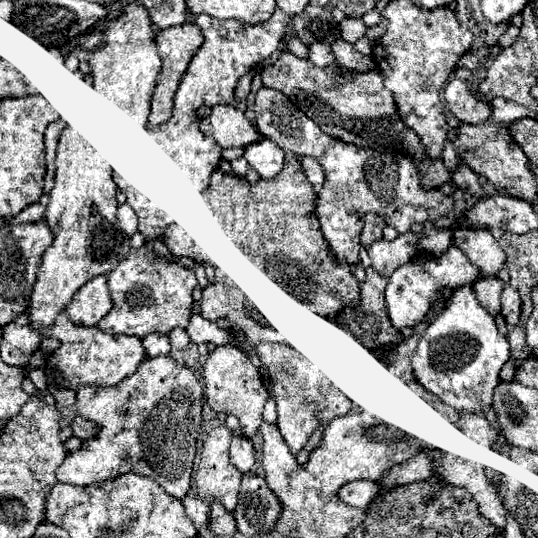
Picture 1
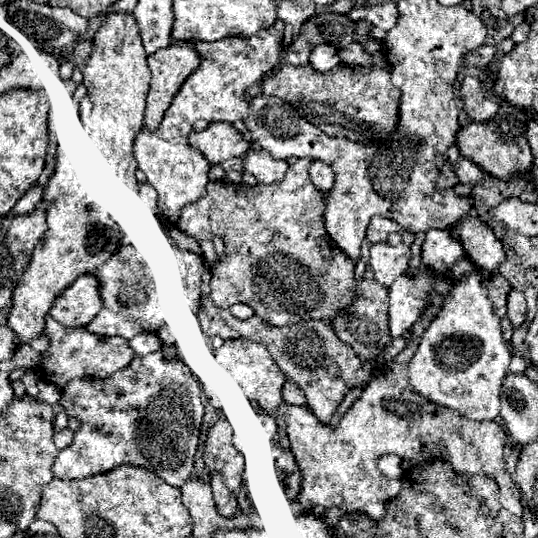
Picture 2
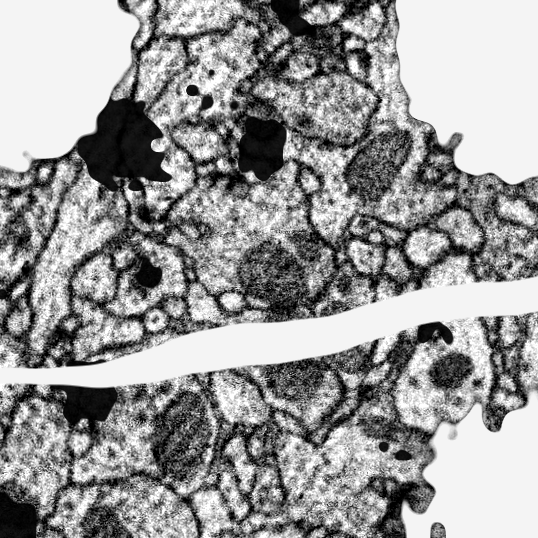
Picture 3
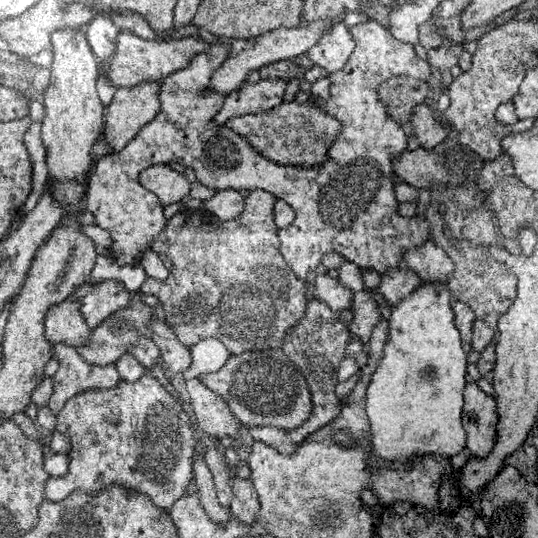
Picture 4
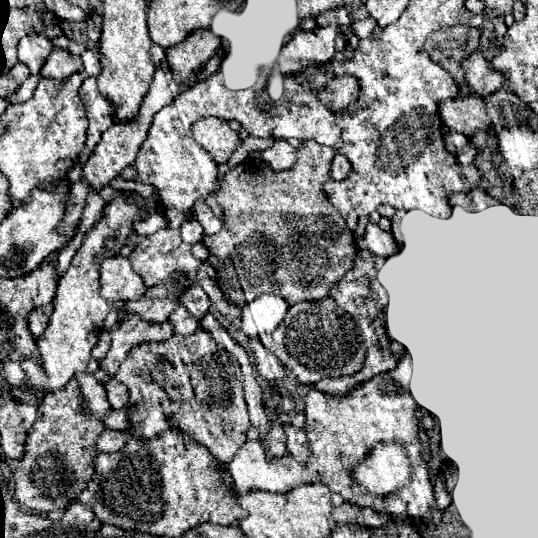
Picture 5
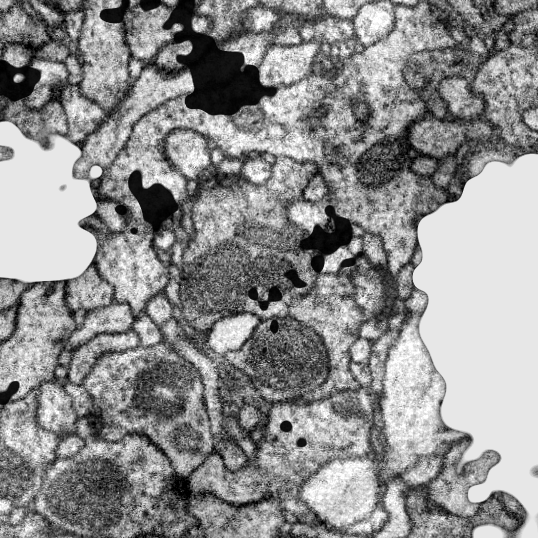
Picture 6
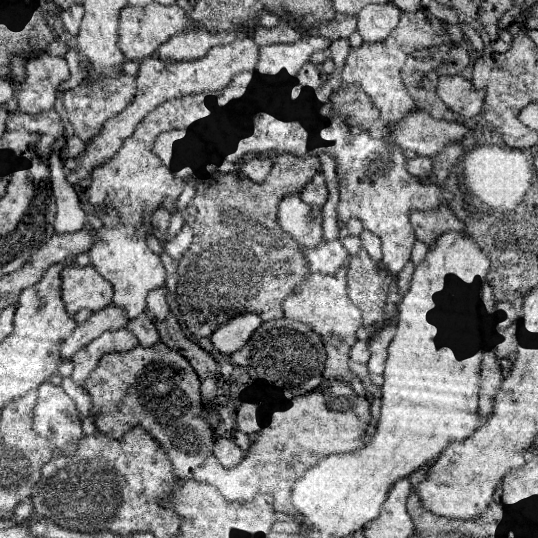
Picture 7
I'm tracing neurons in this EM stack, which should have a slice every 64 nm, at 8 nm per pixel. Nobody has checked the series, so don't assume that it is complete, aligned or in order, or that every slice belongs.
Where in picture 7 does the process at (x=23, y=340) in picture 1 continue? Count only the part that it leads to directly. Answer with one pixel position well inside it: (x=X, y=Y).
(x=2, y=325)

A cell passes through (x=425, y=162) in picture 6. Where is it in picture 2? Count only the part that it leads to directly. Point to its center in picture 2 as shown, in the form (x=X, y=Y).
(x=468, y=172)

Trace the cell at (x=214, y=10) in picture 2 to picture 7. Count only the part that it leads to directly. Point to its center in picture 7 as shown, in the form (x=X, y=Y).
(x=142, y=30)

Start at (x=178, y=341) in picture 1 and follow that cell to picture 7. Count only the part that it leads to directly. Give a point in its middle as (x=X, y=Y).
(x=158, y=308)

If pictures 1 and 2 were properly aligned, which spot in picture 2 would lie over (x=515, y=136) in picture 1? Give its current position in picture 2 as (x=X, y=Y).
(x=525, y=136)

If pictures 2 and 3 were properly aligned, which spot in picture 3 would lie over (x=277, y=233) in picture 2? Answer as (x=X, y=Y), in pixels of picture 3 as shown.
(x=264, y=231)

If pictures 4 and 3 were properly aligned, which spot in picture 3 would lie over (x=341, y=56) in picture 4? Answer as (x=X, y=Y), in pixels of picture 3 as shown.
(x=377, y=27)

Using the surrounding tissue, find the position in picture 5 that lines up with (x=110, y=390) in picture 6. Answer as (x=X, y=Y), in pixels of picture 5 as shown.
(x=146, y=381)

